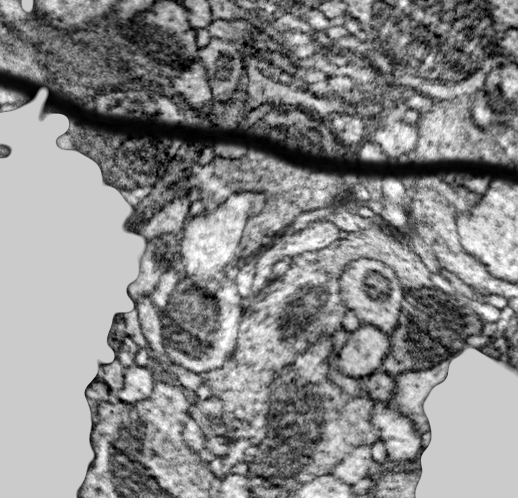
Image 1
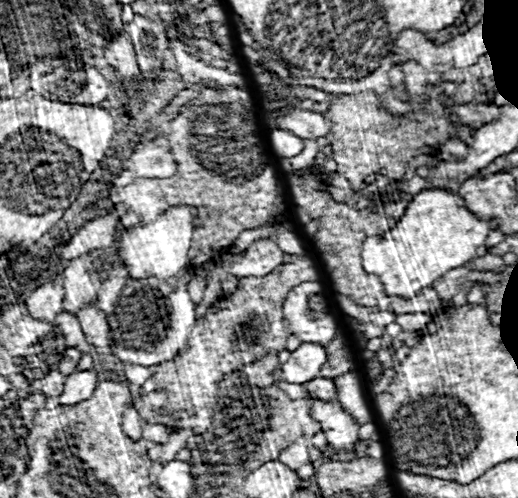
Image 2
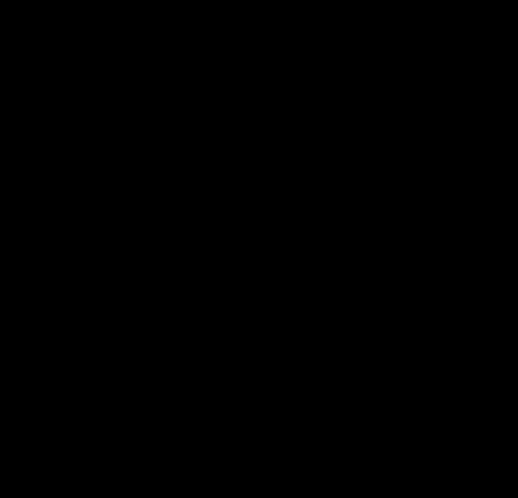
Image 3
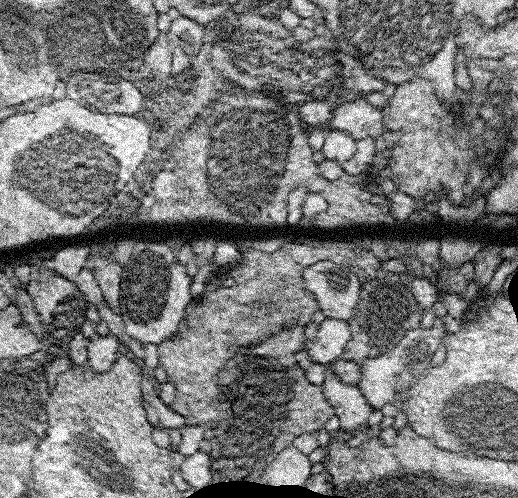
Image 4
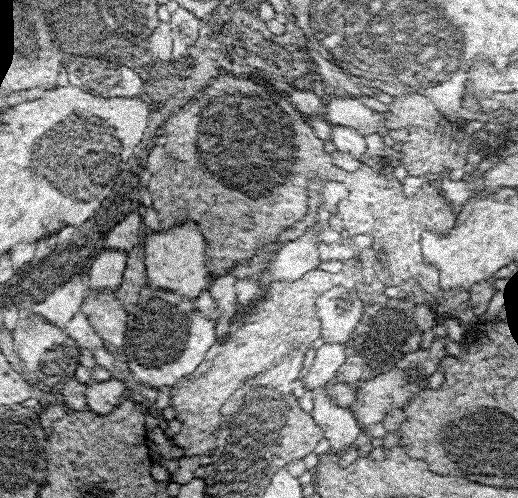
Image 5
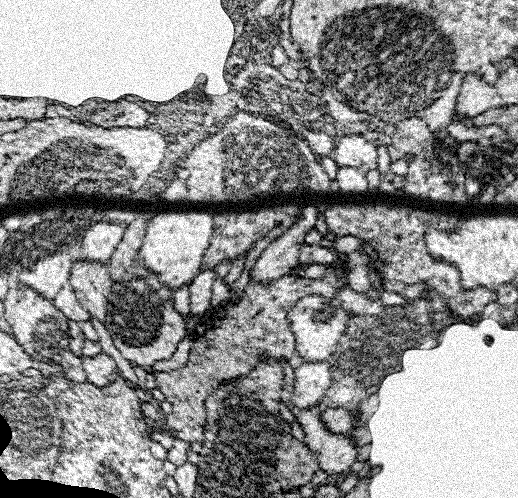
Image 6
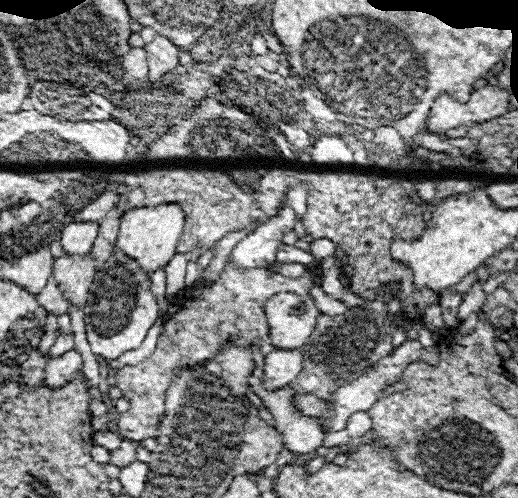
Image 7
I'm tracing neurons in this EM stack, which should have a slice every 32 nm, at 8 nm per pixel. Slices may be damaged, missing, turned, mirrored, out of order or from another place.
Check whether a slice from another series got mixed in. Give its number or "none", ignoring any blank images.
none

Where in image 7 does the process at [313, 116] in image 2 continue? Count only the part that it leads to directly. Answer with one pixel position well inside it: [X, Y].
[329, 152]

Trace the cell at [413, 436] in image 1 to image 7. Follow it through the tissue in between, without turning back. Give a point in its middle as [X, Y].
[303, 434]

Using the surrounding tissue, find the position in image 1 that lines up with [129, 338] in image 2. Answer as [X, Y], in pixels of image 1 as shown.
[178, 340]

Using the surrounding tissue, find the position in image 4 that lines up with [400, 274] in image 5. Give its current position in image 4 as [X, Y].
[394, 247]

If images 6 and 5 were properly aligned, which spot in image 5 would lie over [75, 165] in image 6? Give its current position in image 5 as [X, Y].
[82, 136]

